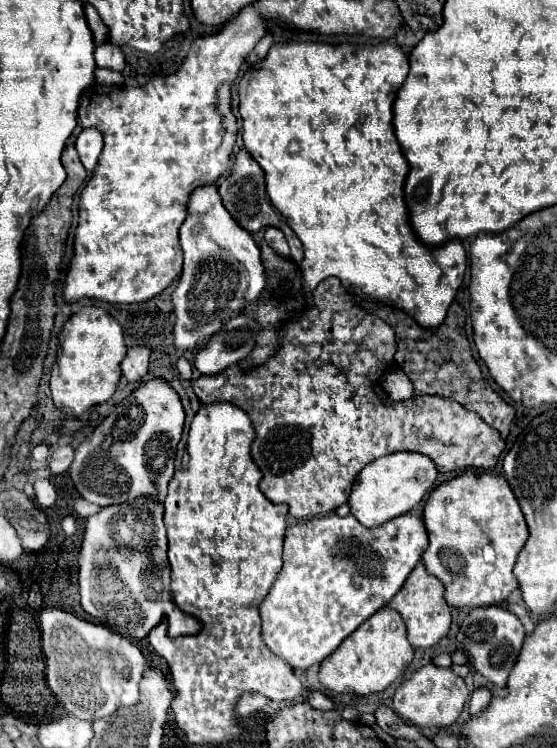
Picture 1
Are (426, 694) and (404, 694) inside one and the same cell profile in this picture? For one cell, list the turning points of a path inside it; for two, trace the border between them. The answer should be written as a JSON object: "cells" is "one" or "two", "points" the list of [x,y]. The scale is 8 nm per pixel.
{"cells":"one","points":[[416,702]]}

